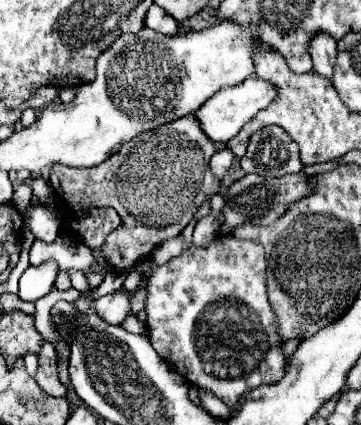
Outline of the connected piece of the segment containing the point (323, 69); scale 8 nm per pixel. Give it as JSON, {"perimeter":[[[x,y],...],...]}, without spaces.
{"perimeter":[[[317,34],[311,40],[311,56],[313,56],[313,68],[317,74],[325,76],[327,80],[333,78],[333,64],[337,60],[337,44],[327,34]]]}

